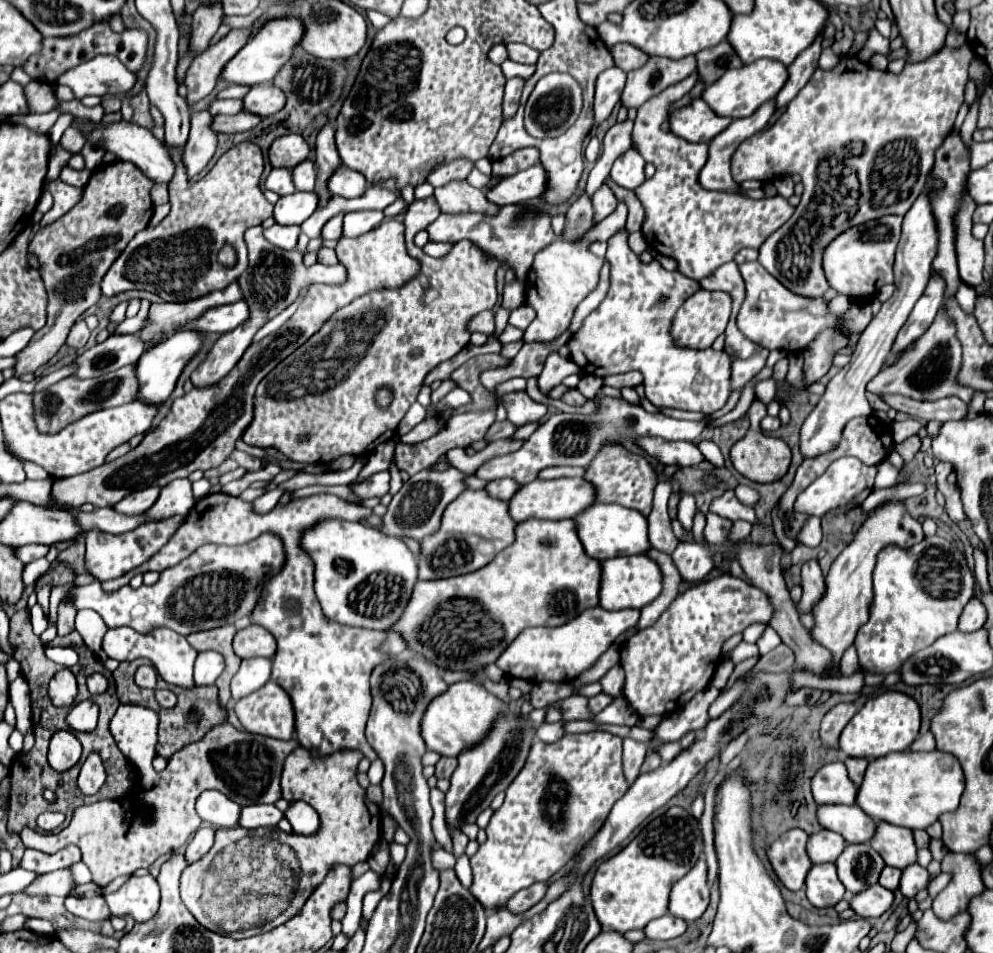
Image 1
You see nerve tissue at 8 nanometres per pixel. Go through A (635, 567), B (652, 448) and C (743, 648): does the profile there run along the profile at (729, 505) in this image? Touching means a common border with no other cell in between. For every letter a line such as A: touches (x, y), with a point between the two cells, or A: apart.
A: apart
B: apart
C: apart

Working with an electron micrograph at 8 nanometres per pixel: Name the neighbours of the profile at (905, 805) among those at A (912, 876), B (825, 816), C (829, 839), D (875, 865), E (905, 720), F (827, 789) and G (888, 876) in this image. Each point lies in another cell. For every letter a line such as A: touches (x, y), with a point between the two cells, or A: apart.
A: apart
B: touches (865, 812)
C: apart
D: apart
E: touches (888, 753)
F: touches (856, 795)
G: apart

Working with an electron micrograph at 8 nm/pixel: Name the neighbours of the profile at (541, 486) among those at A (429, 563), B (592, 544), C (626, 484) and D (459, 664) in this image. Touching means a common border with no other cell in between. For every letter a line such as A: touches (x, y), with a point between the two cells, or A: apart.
A: touches (510, 514)
B: touches (583, 510)
C: touches (592, 486)
D: touches (544, 519)

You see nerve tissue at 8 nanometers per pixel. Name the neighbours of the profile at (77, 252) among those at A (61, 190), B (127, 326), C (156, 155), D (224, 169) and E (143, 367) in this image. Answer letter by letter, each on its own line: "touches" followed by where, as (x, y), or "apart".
A: touches (65, 212)
B: apart
C: touches (138, 168)
D: touches (118, 257)
E: apart

